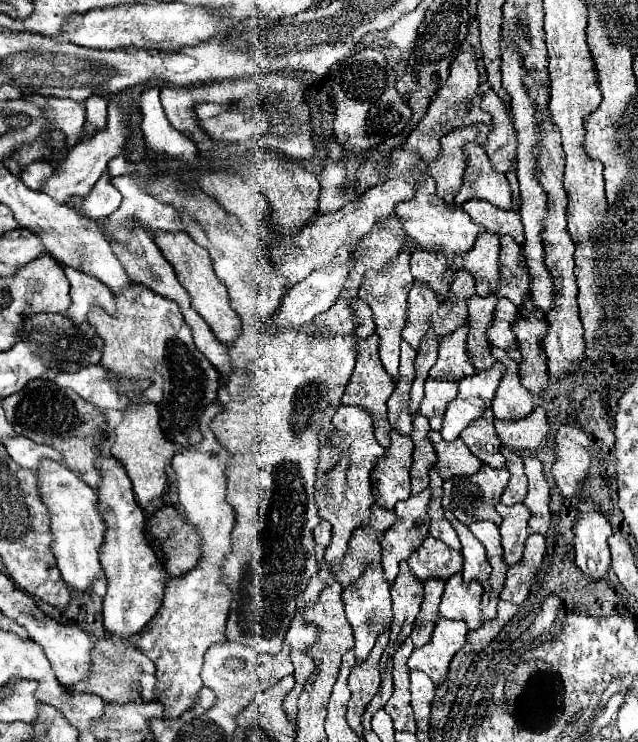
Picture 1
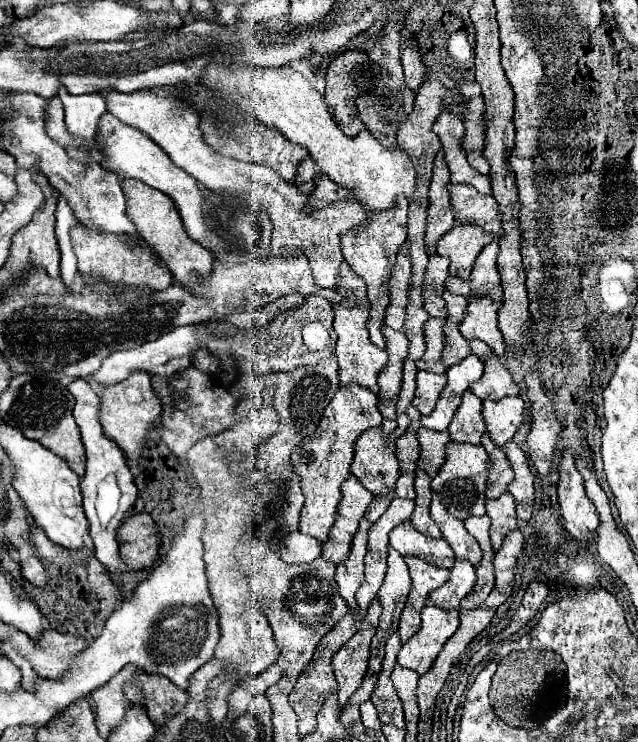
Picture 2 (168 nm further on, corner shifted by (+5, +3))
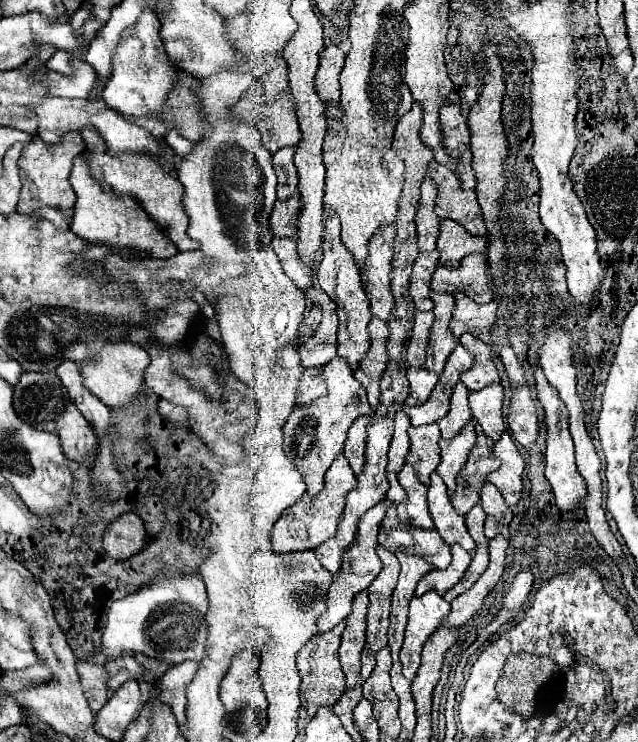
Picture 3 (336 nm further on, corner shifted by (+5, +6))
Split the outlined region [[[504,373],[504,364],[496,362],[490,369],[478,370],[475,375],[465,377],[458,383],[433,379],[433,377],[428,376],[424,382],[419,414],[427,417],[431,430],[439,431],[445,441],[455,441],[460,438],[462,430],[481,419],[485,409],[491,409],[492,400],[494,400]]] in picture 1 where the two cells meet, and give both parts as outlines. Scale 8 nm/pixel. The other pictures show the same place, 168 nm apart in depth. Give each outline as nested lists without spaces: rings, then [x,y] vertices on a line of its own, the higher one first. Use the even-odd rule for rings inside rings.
[[[496,362],[490,369],[478,370],[458,382],[458,395],[448,404],[439,432],[445,441],[459,439],[462,430],[481,419],[485,409],[491,409],[504,373],[504,364]]]
[[[428,376],[424,382],[419,414],[427,417],[431,430],[440,432],[446,408],[451,401],[456,399],[457,395],[458,383],[433,379],[433,377]]]

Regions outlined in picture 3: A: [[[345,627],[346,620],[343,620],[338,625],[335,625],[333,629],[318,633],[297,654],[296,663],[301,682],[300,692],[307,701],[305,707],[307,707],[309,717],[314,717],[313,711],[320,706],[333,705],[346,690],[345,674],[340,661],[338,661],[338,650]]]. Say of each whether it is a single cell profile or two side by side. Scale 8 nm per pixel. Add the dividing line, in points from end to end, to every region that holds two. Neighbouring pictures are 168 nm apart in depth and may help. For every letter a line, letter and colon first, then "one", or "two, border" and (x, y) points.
A: one

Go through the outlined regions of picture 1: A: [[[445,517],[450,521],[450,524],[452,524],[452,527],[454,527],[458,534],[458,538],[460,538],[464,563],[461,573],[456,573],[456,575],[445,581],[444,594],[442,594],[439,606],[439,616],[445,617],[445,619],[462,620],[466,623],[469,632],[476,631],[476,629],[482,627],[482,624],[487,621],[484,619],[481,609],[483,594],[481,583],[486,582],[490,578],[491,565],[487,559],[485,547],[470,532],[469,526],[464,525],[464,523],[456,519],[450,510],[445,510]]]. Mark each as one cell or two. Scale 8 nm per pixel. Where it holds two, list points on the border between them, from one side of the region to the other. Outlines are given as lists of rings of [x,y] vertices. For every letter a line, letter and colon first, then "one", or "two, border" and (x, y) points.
A: two, border (461, 571), (461, 577), (465, 583), (475, 581), (480, 583)

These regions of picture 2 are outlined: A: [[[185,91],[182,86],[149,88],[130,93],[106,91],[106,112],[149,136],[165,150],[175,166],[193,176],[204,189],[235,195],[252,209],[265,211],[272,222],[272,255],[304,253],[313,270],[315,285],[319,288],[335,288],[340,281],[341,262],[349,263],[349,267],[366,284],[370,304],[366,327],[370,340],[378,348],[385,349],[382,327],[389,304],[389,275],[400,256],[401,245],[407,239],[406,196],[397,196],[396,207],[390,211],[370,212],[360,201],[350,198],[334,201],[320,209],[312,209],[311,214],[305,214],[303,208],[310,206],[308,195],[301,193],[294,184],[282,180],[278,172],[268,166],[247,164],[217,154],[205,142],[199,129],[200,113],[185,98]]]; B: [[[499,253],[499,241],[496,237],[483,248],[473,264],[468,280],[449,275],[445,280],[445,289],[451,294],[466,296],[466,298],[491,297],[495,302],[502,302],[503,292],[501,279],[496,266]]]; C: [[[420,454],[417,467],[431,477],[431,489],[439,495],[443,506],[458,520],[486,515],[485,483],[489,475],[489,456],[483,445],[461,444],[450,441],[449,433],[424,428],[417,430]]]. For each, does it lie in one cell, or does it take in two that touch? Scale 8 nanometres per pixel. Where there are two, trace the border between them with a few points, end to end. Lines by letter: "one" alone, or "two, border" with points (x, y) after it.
A: two, border (371, 212), (363, 225), (340, 236), (339, 244), (344, 260)
B: one
C: two, border (450, 441), (445, 446), (444, 462), (432, 478)

